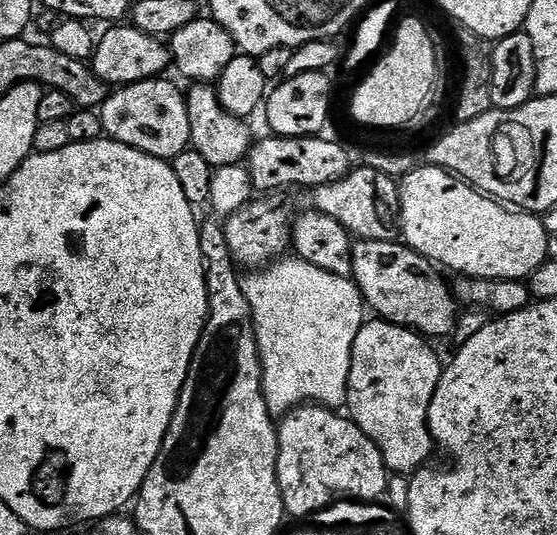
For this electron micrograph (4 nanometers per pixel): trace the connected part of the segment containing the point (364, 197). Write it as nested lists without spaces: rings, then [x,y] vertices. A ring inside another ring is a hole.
[[[358,165],[350,169],[343,180],[335,180],[335,184],[316,187],[312,191],[312,209],[331,216],[343,224],[350,235],[361,240],[383,240],[396,242],[401,233],[401,191],[394,175],[384,174],[381,170],[372,170],[370,166]]]

